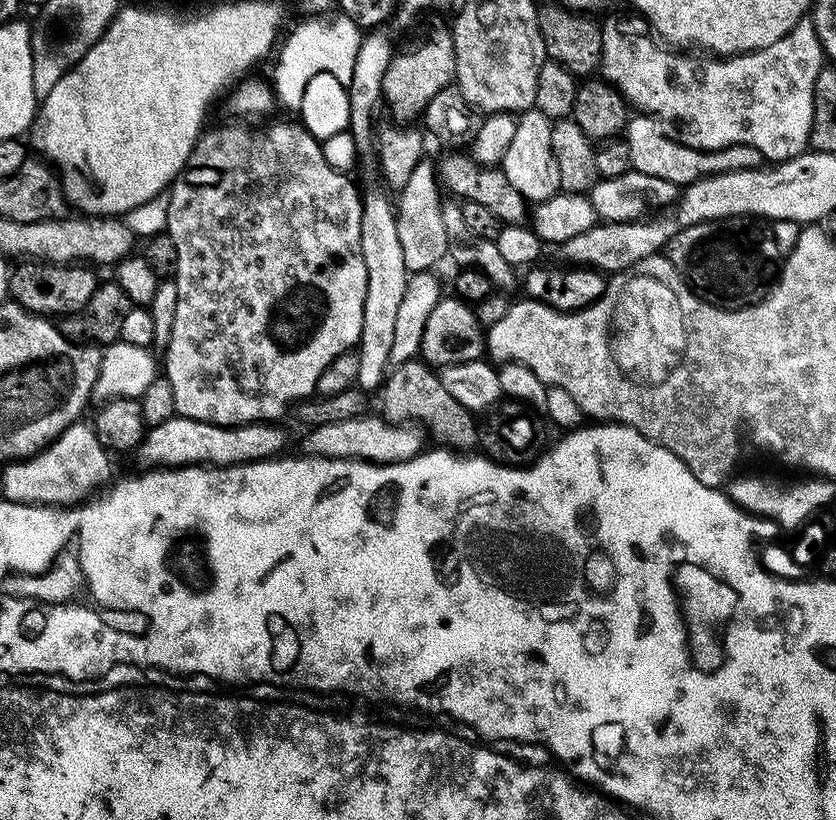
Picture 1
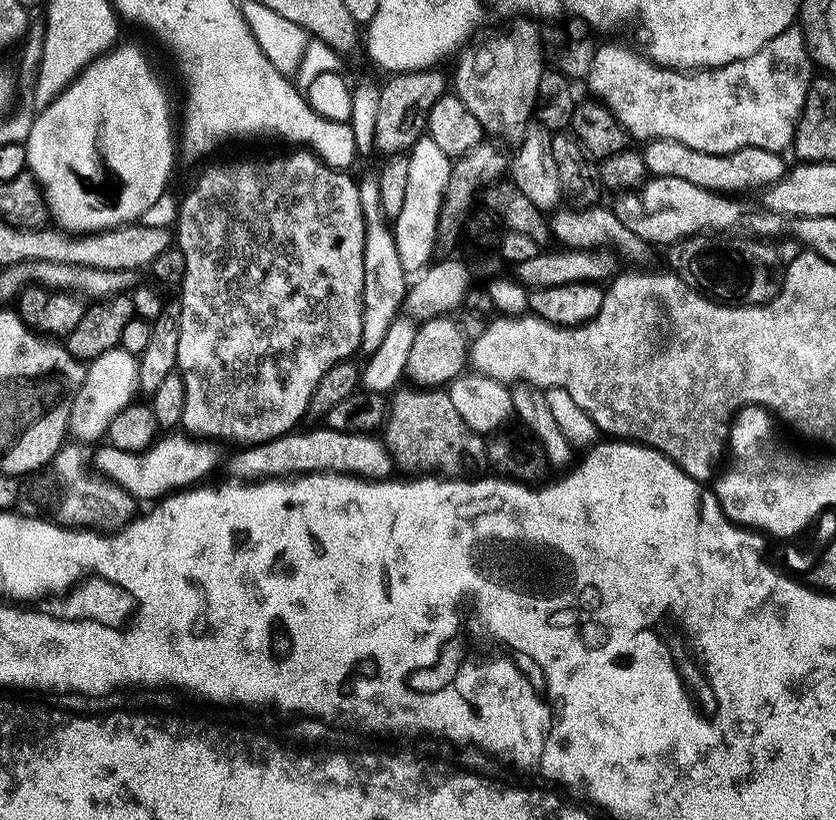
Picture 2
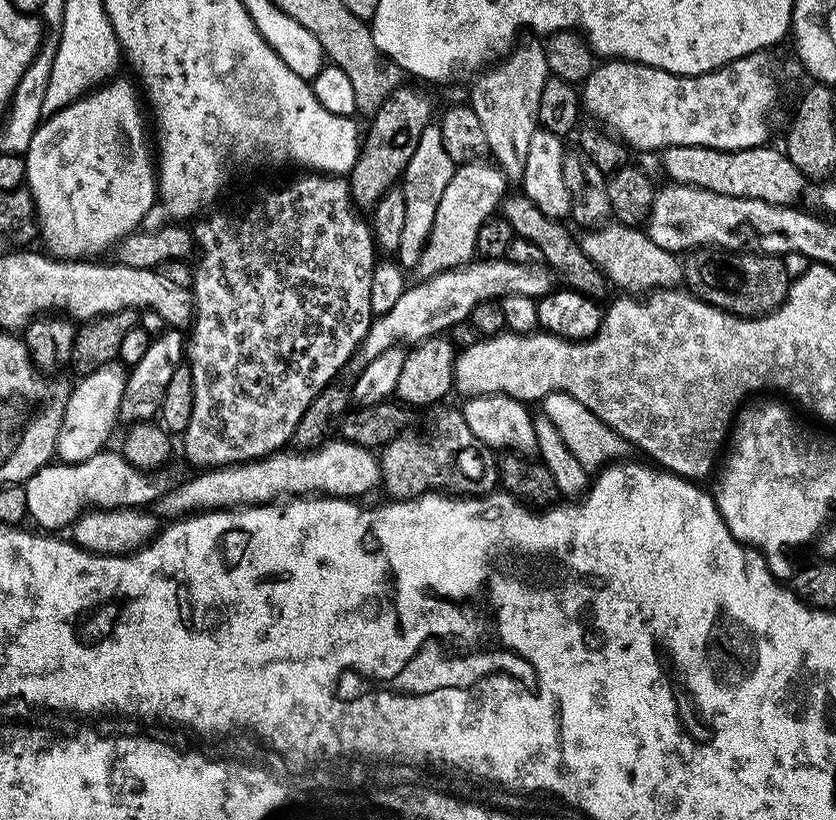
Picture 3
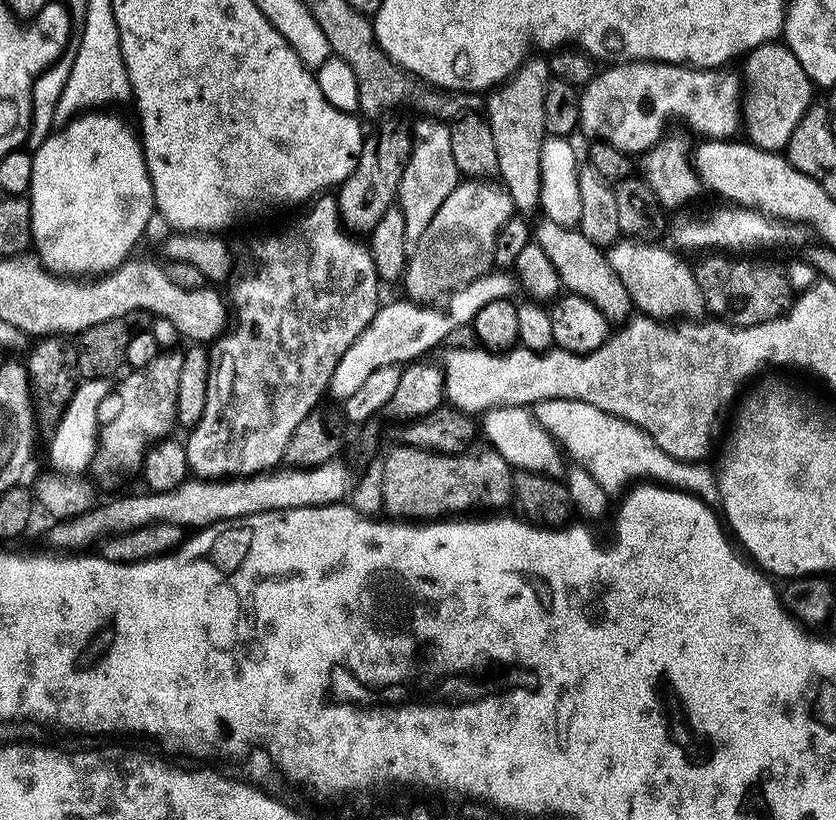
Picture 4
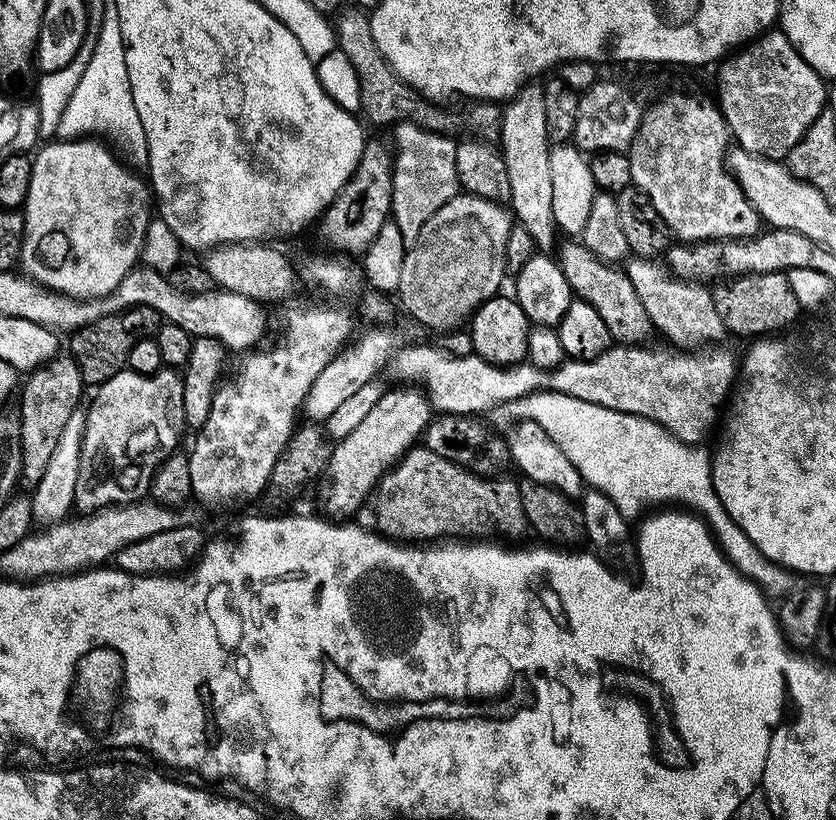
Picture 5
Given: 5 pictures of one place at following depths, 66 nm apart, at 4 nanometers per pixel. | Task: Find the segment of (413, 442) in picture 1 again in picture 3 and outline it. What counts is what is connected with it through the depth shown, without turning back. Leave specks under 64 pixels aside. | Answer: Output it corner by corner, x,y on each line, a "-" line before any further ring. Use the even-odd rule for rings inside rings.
329,438
315,446
305,447
304,452
281,450
271,452
257,460
245,464
227,464
221,468
200,470
197,476
182,484
177,483
154,504
155,511
164,518
180,518
185,514
195,514
201,510
231,510
258,504
271,504
285,498
312,498
323,494
328,498
364,498
371,488
379,489
382,484
380,458
373,449
364,448
343,438

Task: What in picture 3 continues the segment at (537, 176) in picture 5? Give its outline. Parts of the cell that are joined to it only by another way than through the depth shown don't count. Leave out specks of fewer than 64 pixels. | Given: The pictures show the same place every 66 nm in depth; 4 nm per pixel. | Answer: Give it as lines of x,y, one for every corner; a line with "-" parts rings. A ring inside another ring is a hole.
539,39
536,40
529,44
517,43
507,56
485,68
471,81
470,107
481,120
493,161
512,182
521,181
525,174
530,141
540,128
538,102
542,99
542,86
546,86
550,75
546,66
544,45

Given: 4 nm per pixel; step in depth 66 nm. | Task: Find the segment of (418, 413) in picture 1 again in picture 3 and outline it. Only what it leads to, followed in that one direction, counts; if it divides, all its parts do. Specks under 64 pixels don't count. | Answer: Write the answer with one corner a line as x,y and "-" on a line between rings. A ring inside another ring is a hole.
448,408
445,412
436,412
432,416
432,425
428,432
411,432
405,430
379,453
380,473
382,475
383,491
389,492
392,500
413,500
415,496
422,496
433,490
443,490
448,494
462,496
486,496
497,491
500,484
500,466
498,456
474,434
470,434
470,426
466,426
463,411

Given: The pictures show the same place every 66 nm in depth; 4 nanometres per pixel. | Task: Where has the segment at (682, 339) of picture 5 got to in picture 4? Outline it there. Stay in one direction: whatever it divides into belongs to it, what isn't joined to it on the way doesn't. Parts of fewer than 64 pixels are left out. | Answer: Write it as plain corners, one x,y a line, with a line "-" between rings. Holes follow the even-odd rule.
621,238
606,252
610,266
614,266
614,274
618,274
622,286
626,286
626,294
630,294
635,311
652,316
655,320
699,317
705,302
702,290
698,290
693,265
688,265
680,257
683,255
679,251
668,246
663,248
656,243
660,242
649,242
644,238

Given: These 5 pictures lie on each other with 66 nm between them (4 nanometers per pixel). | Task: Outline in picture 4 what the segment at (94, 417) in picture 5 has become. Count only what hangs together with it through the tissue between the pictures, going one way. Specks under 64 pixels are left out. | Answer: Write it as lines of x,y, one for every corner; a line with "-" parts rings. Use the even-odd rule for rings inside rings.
162,350
144,368
137,368
129,371
128,377
120,384
120,393
116,396
117,412
112,417
105,419
100,426
100,434
96,446
96,456
92,460
90,469
91,475
112,476
115,472
136,472
141,471
144,456
149,447
157,440
165,439
171,428
177,427
176,422
176,399
178,398
178,378
182,375
183,351

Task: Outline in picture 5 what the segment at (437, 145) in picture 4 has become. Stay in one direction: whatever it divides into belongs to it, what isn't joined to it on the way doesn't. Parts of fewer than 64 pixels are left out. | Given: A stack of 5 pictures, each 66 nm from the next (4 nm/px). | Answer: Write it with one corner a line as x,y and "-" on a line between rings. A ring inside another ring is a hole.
403,122
395,125
396,144
394,143
394,190
392,191
392,215
390,220
397,224
402,232
402,240
406,245
413,244
422,234
422,226
458,195
458,174
454,170
454,150
457,146
455,139
439,132
428,132
413,124

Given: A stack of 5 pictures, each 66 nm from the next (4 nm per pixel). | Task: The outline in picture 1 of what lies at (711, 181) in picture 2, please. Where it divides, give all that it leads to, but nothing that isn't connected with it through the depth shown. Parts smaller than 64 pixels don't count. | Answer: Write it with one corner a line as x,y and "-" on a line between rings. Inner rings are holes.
643,114
633,115
629,119
626,143
630,150
630,162
635,171
650,174
654,178
666,178
666,182
674,182
678,186
687,186
695,180
723,172
733,172
739,168
758,168
762,164
760,152
745,144
735,144
713,152
679,144
677,140
665,136
651,116

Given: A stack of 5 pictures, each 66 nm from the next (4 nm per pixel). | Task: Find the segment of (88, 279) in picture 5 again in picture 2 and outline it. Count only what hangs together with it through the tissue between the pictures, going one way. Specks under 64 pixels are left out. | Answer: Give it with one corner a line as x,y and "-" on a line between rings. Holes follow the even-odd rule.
120,42
109,48
103,56
89,62
57,96
54,96
48,106
39,109
33,115
30,134
24,144
24,149
28,155
27,171
32,173
40,184
41,190
44,191
44,197
48,203
48,215
54,221
55,227
73,234
83,234
85,232
105,232
123,224
134,224
139,221
142,214
146,214
148,207
157,198
165,195
167,188
164,187
167,186
168,179
172,176
172,167
176,164
178,140
174,135
174,124
172,128
172,100
168,97
163,82
156,77
156,72
152,69
147,54
136,44

